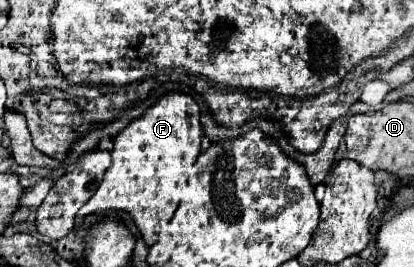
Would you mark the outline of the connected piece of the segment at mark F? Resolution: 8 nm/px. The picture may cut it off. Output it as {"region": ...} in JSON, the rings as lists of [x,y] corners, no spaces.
{"region":[[[169,91],[159,97],[141,117],[133,119],[123,131],[119,131],[113,141],[111,167],[105,171],[95,195],[79,209],[75,227],[89,213],[121,209],[133,217],[145,243],[153,245],[187,193],[193,163],[201,151],[203,127],[199,119],[199,105],[189,93]]]}

